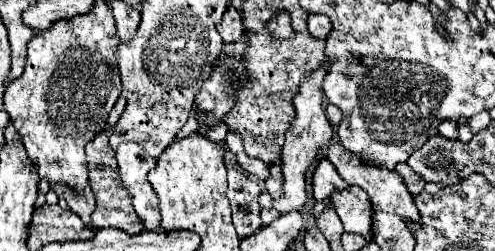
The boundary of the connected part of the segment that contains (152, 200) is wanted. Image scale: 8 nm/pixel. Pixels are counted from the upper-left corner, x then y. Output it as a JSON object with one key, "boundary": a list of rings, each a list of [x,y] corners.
{"boundary":[[[122,143],[116,149],[116,159],[120,167],[120,179],[128,193],[132,195],[132,205],[136,215],[142,219],[146,229],[160,229],[158,197],[148,181],[148,171],[156,166],[156,159],[150,157],[136,143]]]}

